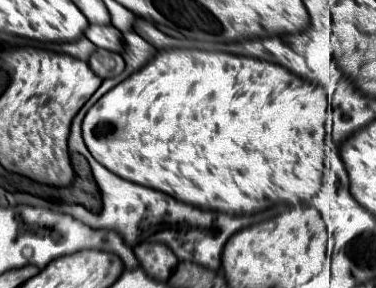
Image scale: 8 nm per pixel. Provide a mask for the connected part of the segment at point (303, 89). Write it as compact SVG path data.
M165 49L159 51L145 67L129 75L117 87L107 91L85 115L83 119L83 139L89 153L111 173L145 185L149 189L157 189L161 193L171 195L177 201L195 205L199 209L219 211L227 215L253 214L251 205L259 203L259 193L273 203L299 205L307 203L321 189L321 167L323 167L323 147L325 147L325 111L329 107L329 95L321 85L313 85L295 73L283 69L281 65L259 61L253 57L239 57L219 51L189 51L189 49Z

